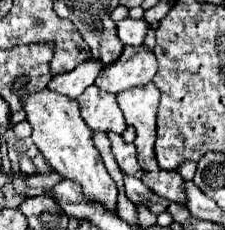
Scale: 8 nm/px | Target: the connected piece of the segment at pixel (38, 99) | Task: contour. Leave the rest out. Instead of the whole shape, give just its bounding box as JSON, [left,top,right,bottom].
[23,89,117,213]

